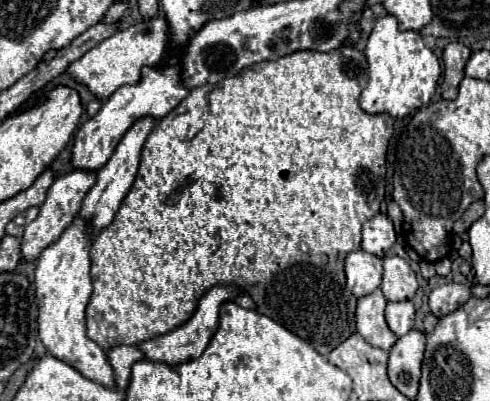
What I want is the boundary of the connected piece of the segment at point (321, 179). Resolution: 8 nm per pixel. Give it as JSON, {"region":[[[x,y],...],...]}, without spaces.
{"region":[[[341,46],[331,52],[299,50],[277,60],[267,60],[243,68],[237,76],[225,78],[217,84],[205,84],[193,88],[189,96],[163,116],[151,130],[143,152],[135,182],[121,202],[115,220],[103,228],[91,242],[91,280],[93,294],[87,304],[87,336],[101,348],[115,348],[121,344],[137,346],[155,336],[167,334],[185,324],[195,304],[211,286],[237,286],[241,292],[253,298],[255,312],[269,316],[295,336],[309,342],[319,354],[327,356],[337,344],[345,342],[355,332],[355,306],[357,298],[345,286],[343,262],[351,250],[361,246],[361,226],[379,212],[381,190],[385,182],[385,154],[389,138],[393,136],[393,120],[383,116],[371,116],[361,110],[359,94],[367,86],[367,60],[353,46]]]}

